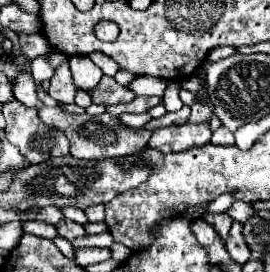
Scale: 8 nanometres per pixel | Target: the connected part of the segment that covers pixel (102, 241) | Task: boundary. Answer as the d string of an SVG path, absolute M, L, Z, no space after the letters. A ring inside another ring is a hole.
M104 232L104 234L94 234L94 236L84 236L80 240L74 240L72 246L74 248L82 248L82 246L98 246L98 248L110 248L114 242L112 234L110 232Z

